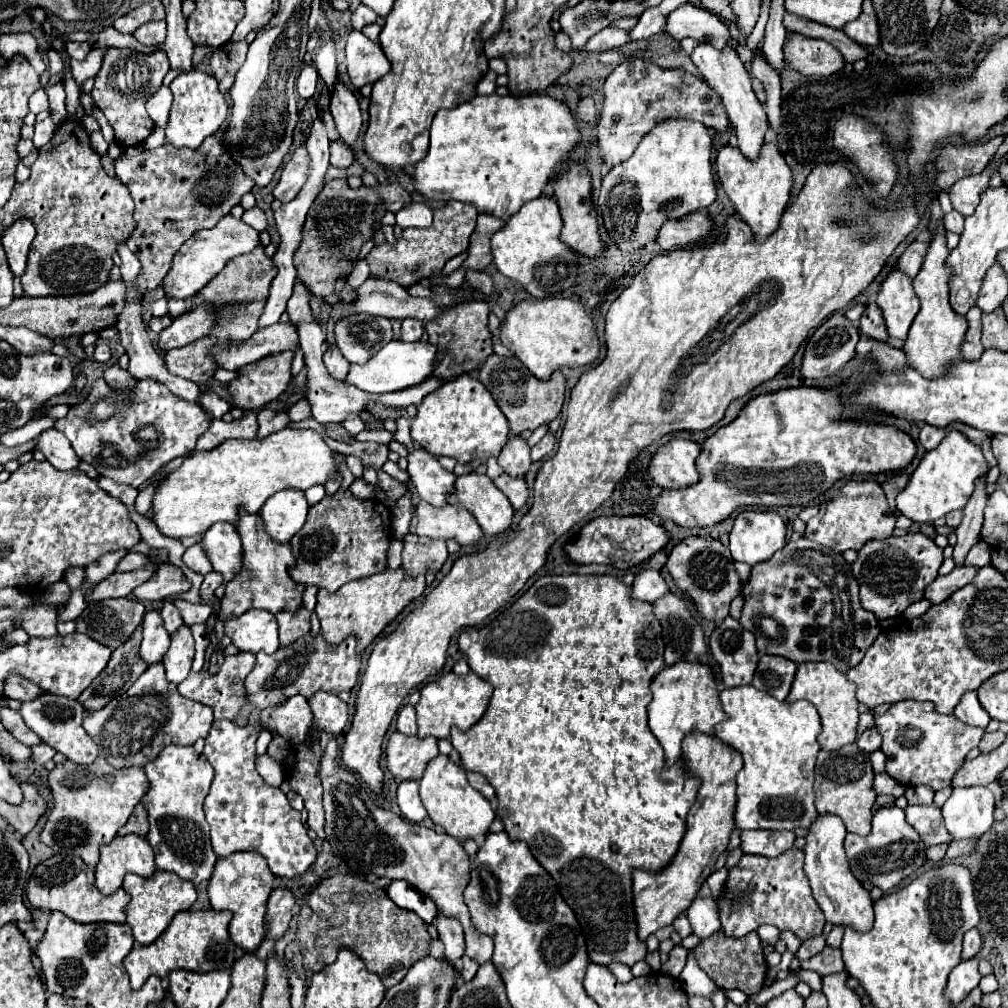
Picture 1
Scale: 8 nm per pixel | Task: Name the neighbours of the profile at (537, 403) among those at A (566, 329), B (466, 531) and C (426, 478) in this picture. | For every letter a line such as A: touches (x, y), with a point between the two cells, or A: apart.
A: touches (537, 376)
B: apart
C: apart

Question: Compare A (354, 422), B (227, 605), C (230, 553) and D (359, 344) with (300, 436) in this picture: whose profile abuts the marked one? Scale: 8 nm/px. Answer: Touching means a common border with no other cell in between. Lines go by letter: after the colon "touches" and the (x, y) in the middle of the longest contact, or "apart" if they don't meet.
A: apart
B: touches (245, 509)
C: touches (217, 522)
D: apart

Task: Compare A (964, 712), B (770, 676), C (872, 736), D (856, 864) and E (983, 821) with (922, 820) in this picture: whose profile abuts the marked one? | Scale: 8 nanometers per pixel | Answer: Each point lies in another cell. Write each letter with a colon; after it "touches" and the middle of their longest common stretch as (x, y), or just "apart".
A: apart
B: apart
C: apart
D: touches (914, 829)
E: touches (945, 826)

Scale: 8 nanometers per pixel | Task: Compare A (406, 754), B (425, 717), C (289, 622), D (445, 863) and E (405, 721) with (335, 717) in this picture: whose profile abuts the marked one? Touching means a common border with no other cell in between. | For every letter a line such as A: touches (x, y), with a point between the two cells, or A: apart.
A: apart
B: apart
C: apart
D: touches (327, 731)
E: apart

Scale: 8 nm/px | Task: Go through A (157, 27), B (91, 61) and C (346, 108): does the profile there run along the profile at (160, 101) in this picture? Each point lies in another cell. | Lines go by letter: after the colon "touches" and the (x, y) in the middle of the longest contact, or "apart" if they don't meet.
A: apart
B: apart
C: apart

